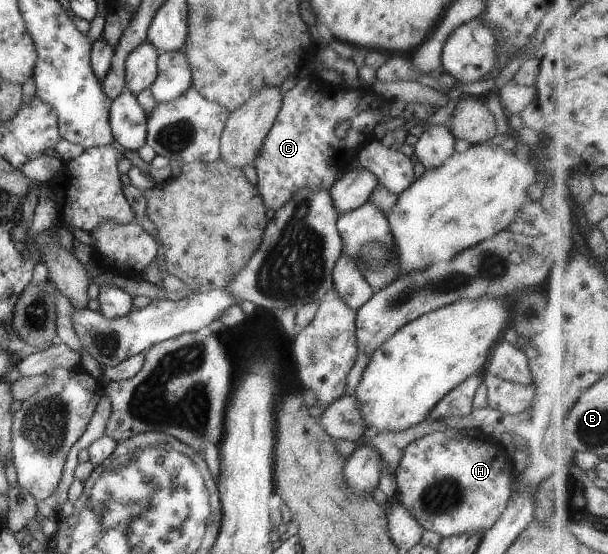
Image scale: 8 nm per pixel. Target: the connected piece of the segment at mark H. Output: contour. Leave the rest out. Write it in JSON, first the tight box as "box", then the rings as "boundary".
{"box":[394,428,515,537],"boundary":[[[446,428],[445,431],[436,431],[430,433],[429,435],[424,435],[414,441],[410,441],[404,449],[402,449],[402,455],[398,465],[396,465],[396,470],[394,471],[396,495],[395,501],[398,501],[414,519],[416,523],[422,527],[423,530],[430,530],[439,533],[440,537],[448,537],[450,535],[460,535],[462,533],[480,533],[482,534],[498,517],[506,504],[508,503],[508,498],[510,497],[510,485],[515,478],[515,472],[512,470],[513,458],[507,453],[504,446],[497,441],[497,438],[490,436],[483,436],[482,431],[474,428]]]}

